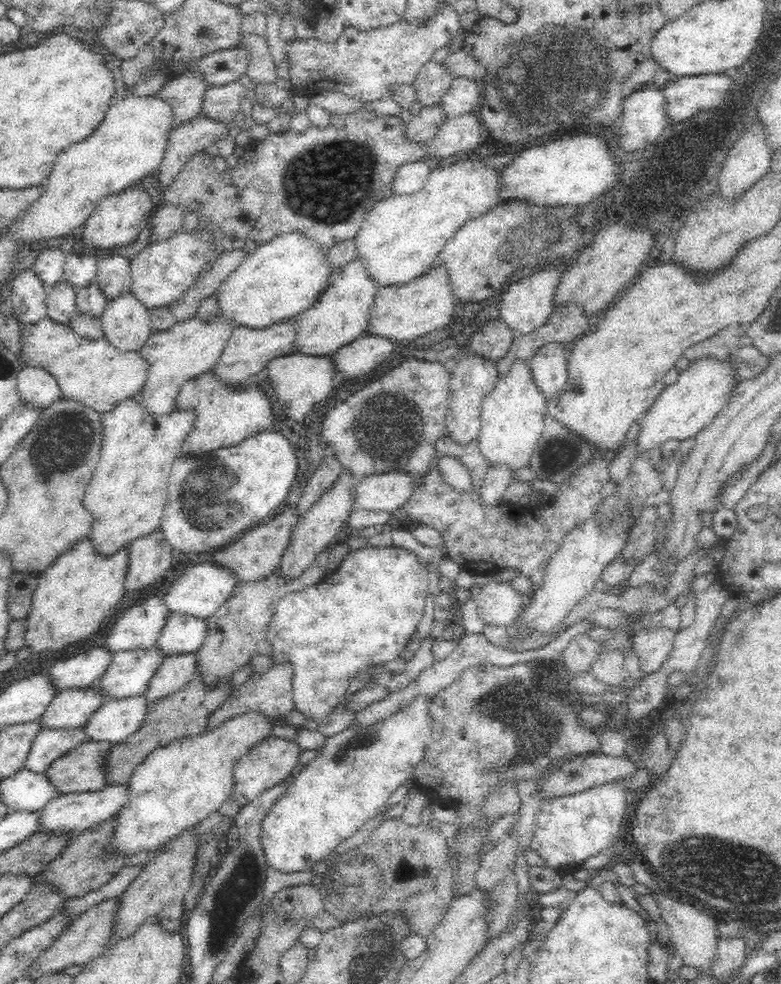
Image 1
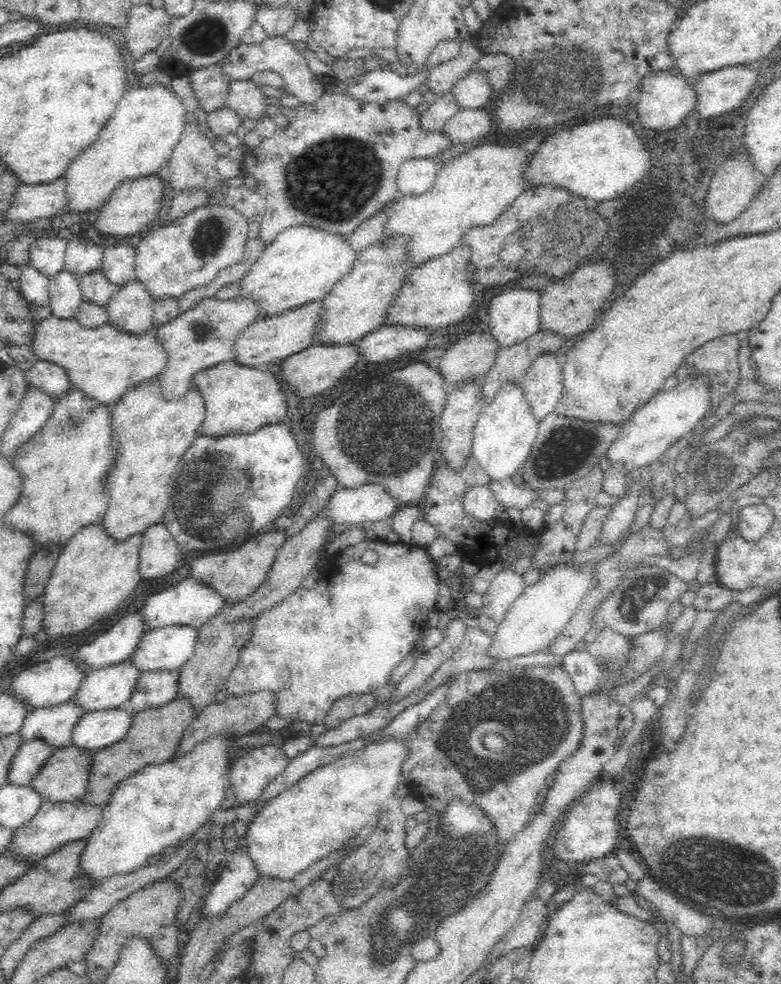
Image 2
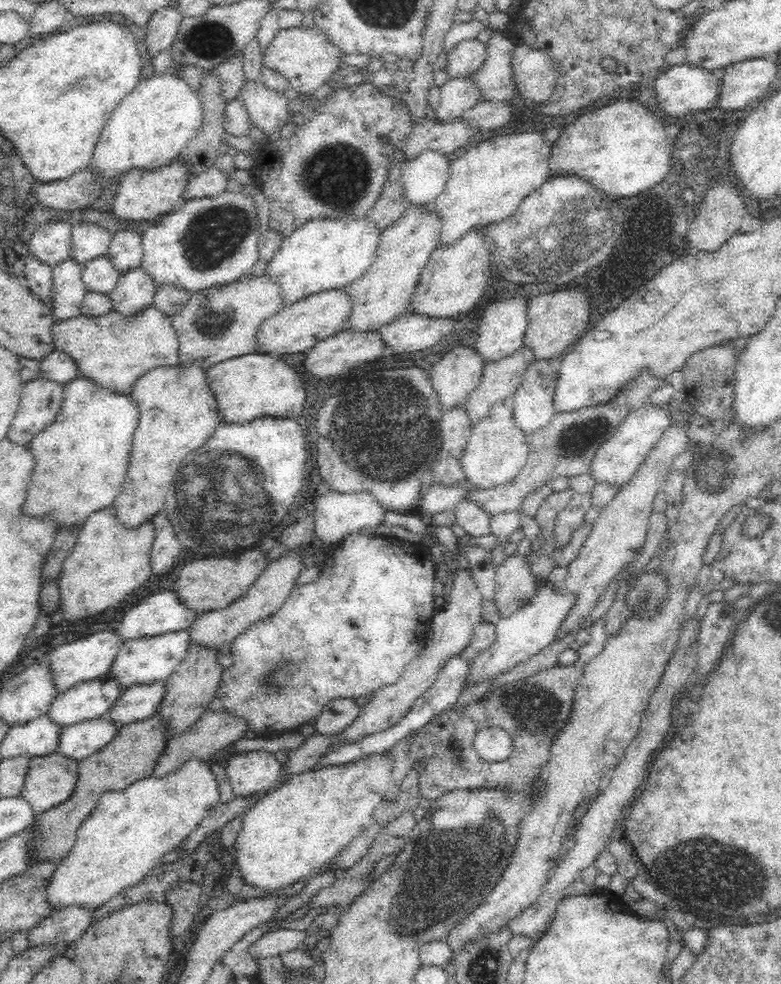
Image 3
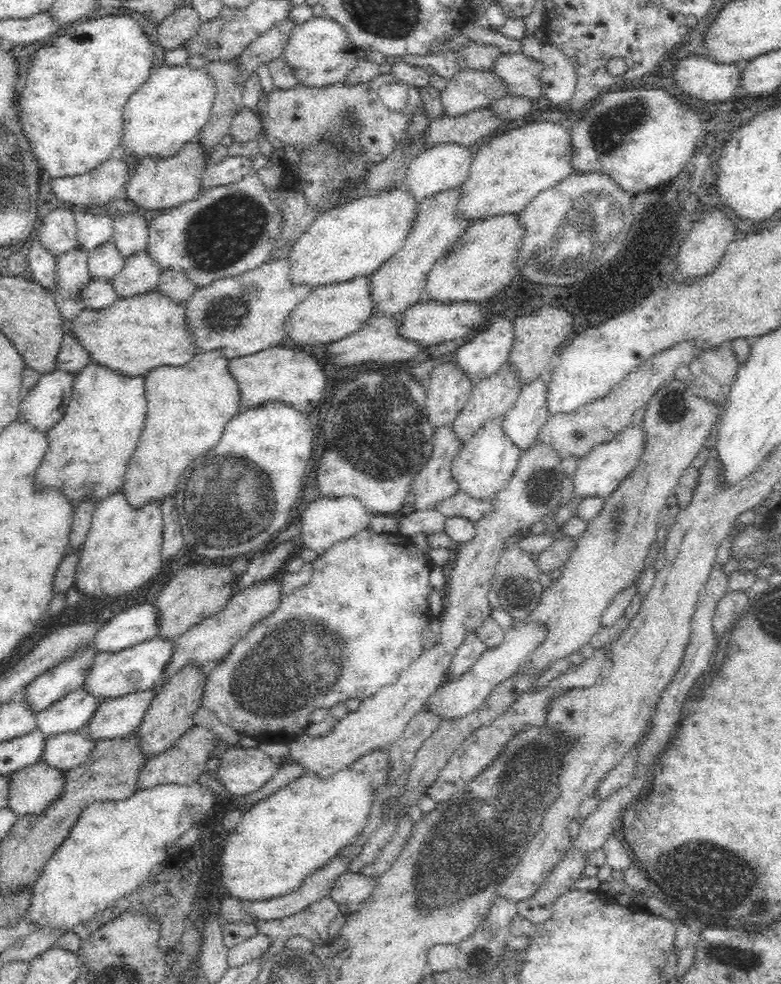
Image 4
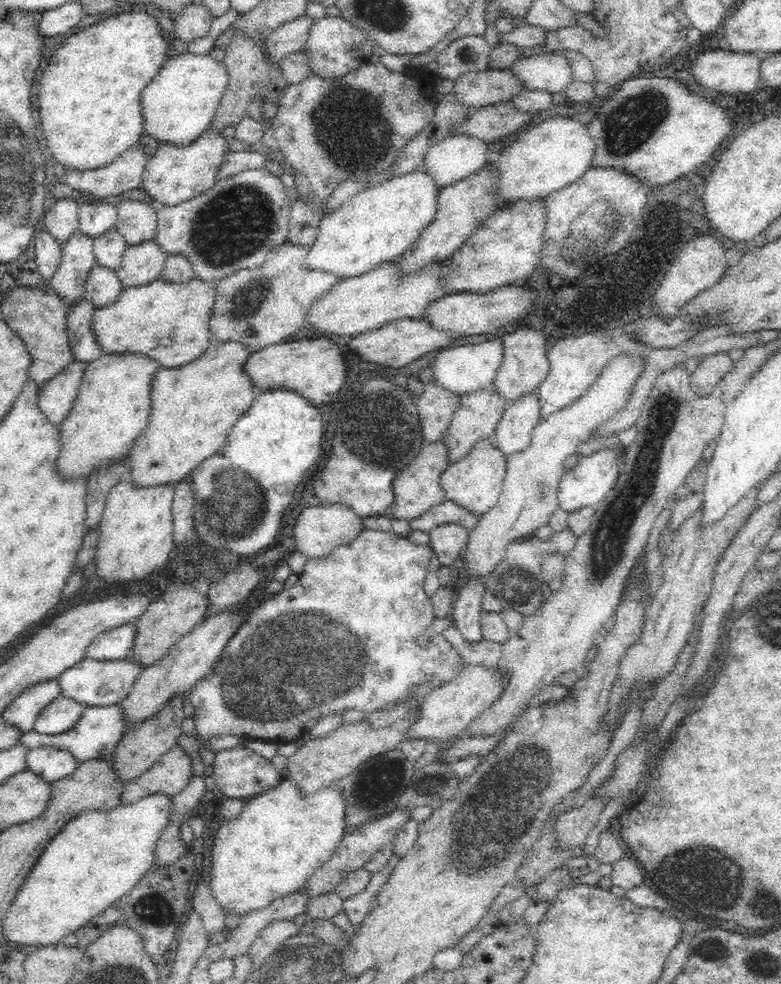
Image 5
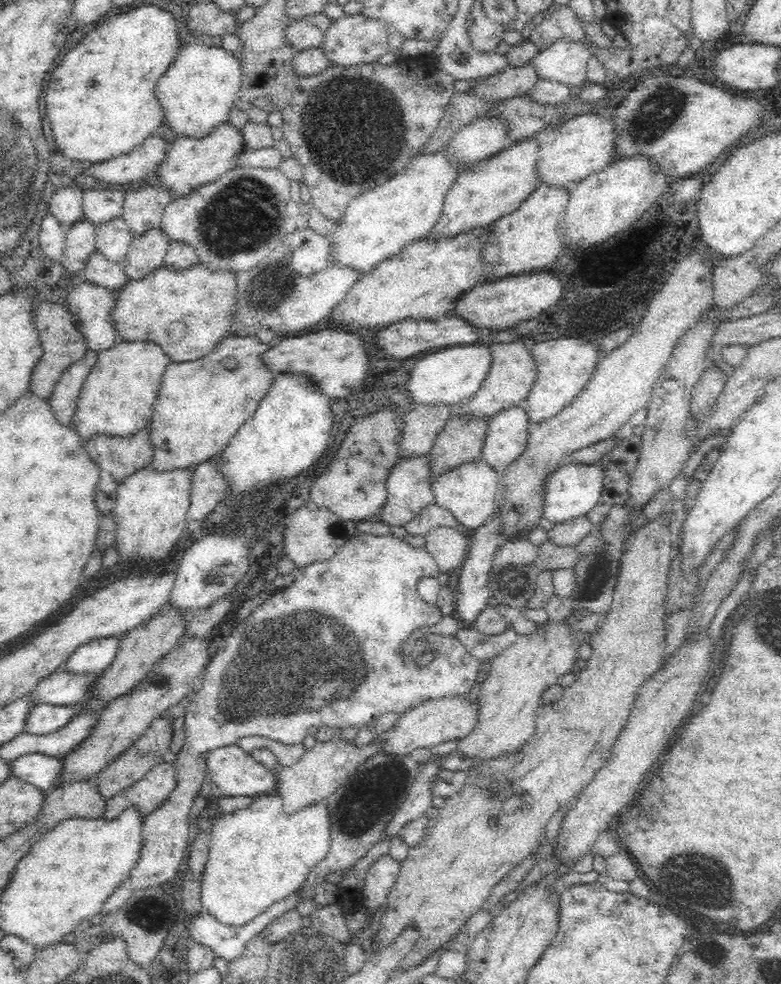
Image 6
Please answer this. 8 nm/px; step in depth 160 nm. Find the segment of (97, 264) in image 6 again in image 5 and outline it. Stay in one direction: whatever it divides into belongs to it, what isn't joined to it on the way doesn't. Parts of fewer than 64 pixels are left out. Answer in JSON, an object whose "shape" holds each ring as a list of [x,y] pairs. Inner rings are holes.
{"shape":[[[94,265],[85,284],[85,300],[94,309],[102,309],[115,304],[122,292],[118,275],[113,270]]]}

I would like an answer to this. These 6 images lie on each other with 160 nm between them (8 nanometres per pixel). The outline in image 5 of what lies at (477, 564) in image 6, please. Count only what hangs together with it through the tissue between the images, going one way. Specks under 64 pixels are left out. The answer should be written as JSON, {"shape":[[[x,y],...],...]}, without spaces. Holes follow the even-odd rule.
{"shape":[[[470,581],[462,586],[454,602],[450,618],[460,631],[466,645],[474,647],[485,639],[481,631],[481,596],[486,592],[485,582]]]}

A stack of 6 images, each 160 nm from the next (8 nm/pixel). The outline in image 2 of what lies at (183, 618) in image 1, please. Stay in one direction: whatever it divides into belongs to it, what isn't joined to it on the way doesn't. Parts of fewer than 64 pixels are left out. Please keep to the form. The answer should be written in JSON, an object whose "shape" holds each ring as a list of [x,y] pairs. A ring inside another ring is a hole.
{"shape":[[[188,624],[159,626],[144,635],[130,659],[142,672],[180,669],[194,655],[198,638],[198,629]]]}

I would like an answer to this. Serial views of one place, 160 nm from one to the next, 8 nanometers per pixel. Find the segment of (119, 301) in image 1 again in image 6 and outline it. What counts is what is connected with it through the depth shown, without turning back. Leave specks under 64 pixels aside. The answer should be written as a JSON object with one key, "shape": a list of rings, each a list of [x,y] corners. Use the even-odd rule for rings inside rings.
{"shape":[[[160,228],[147,230],[143,235],[134,234],[121,263],[128,280],[142,280],[162,268],[170,243]]]}

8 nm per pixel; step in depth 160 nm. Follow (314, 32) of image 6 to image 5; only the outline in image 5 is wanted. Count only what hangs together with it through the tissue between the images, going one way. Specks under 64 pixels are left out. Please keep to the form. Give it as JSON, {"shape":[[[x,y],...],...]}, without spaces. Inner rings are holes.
{"shape":[[[302,15],[296,19],[278,25],[274,31],[268,32],[262,38],[262,53],[266,61],[278,64],[288,54],[296,53],[304,48],[304,43],[308,40],[308,30],[314,20]]]}

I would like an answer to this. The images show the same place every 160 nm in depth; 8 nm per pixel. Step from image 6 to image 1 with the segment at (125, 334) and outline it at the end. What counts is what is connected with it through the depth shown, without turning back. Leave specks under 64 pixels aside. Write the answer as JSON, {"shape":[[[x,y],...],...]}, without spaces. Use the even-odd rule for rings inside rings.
{"shape":[[[47,316],[38,322],[22,326],[17,357],[24,367],[45,370],[57,382],[62,397],[83,404],[86,408],[101,415],[116,408],[120,402],[134,398],[144,382],[147,367],[137,352],[118,352],[105,338],[84,340],[69,325],[54,322]]]}

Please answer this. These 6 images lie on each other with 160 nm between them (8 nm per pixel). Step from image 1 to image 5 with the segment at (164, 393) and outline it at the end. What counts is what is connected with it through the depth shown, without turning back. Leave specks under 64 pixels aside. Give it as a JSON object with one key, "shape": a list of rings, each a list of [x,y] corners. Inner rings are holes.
{"shape":[[[287,241],[286,244],[271,250],[259,267],[240,270],[215,281],[213,286],[214,306],[212,306],[208,321],[209,342],[212,345],[217,345],[234,341],[243,344],[248,352],[253,353],[271,344],[286,342],[288,336],[292,336],[294,332],[303,328],[304,315],[307,309],[312,306],[312,302],[316,298],[320,298],[336,282],[334,275],[304,268],[303,260],[307,248],[308,246],[298,246]]]}

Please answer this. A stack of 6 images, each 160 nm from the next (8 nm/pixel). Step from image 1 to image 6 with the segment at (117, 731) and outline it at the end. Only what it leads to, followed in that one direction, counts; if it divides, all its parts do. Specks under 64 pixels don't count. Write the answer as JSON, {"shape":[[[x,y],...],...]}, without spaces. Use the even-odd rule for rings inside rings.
{"shape":[[[33,752],[15,758],[12,775],[34,783],[44,792],[50,792],[60,785],[64,774],[63,760],[40,752]]]}

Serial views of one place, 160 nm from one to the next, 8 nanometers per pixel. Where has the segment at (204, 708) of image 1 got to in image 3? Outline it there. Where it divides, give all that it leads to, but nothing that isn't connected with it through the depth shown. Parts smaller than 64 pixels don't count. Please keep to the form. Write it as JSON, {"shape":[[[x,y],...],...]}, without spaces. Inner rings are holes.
{"shape":[[[157,710],[153,715],[120,726],[115,739],[110,744],[106,744],[102,750],[78,761],[78,784],[72,797],[60,806],[36,813],[36,818],[30,826],[36,825],[40,829],[40,834],[36,838],[38,848],[36,848],[34,862],[66,857],[74,846],[78,828],[94,812],[103,793],[121,790],[135,780],[152,775],[170,737],[168,720]]]}

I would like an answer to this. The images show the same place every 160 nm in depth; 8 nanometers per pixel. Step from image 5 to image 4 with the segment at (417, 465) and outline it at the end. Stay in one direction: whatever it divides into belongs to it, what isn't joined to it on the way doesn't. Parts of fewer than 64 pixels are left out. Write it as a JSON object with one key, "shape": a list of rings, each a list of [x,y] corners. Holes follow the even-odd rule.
{"shape":[[[452,423],[435,427],[432,456],[416,474],[416,480],[409,489],[415,511],[435,506],[459,491],[460,483],[452,475],[452,463],[463,445],[452,429]]]}

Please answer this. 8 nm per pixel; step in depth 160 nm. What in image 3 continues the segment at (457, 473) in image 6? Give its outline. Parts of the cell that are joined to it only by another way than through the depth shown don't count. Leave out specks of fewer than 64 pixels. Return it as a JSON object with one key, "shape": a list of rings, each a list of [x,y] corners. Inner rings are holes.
{"shape":[[[497,400],[479,423],[474,423],[460,462],[465,477],[482,489],[491,489],[512,480],[526,464],[528,433],[516,423],[511,400]]]}

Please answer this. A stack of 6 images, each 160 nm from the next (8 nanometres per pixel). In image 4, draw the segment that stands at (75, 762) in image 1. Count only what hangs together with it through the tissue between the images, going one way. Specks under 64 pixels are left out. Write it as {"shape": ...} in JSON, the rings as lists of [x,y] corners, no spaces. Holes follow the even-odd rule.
{"shape":[[[44,760],[19,768],[12,773],[8,807],[18,816],[39,815],[64,795],[67,771]]]}

